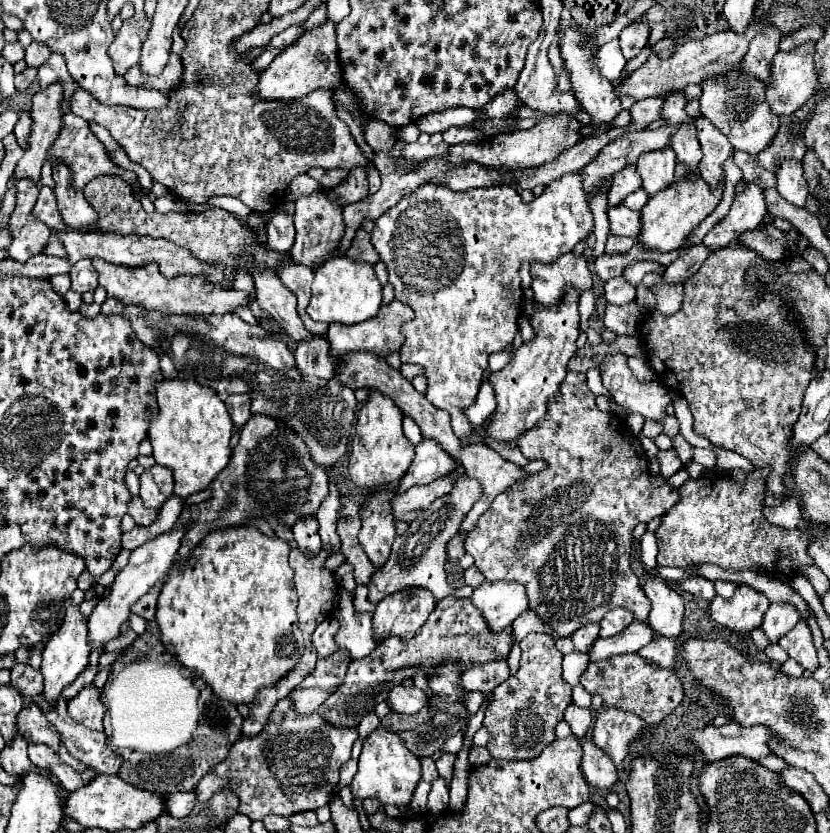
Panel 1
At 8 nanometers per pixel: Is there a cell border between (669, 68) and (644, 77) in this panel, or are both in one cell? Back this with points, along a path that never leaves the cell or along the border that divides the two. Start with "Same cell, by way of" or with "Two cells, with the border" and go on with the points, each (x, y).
Same cell, by way of (657, 73)

